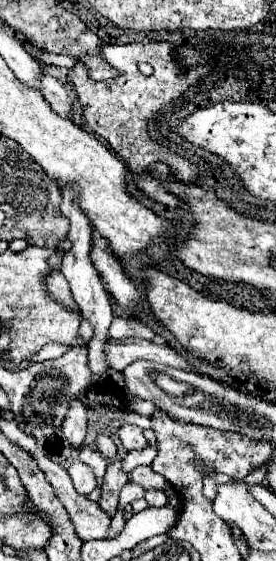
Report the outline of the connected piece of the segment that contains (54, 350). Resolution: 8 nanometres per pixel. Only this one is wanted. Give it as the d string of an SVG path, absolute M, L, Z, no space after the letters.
M48 343L38 355L34 355L30 361L44 361L44 359L56 359L60 357L64 351L68 351L68 347L62 347L58 343Z

